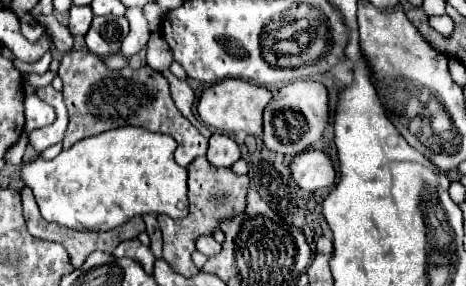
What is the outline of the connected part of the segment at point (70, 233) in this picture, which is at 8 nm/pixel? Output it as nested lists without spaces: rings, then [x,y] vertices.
[[[23,188],[23,190],[21,190],[21,198],[23,198],[23,214],[25,214],[25,222],[27,222],[29,232],[31,232],[35,238],[63,244],[65,250],[69,252],[69,258],[71,258],[71,264],[73,264],[73,266],[81,266],[81,264],[85,262],[85,258],[87,258],[91,252],[95,252],[95,250],[113,252],[119,242],[129,240],[129,238],[137,238],[137,236],[145,230],[143,218],[131,218],[127,224],[123,224],[123,226],[119,226],[119,228],[113,228],[113,230],[109,230],[109,232],[77,232],[77,230],[69,230],[69,228],[65,228],[65,226],[57,226],[57,224],[45,222],[45,218],[41,218],[39,206],[37,206],[37,202],[35,202],[35,198],[33,198],[33,192],[31,192],[29,188]]]

